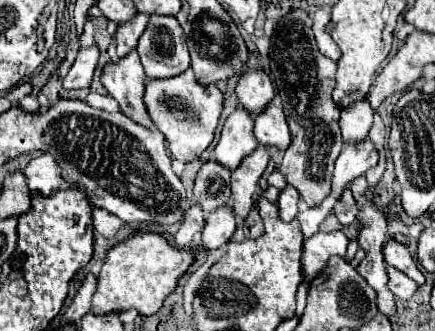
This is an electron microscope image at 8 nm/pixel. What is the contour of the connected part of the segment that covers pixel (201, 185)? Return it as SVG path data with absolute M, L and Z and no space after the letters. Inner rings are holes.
M208 161L196 175L194 201L204 209L204 213L230 205L228 185L230 185L230 171L218 165L218 161Z

